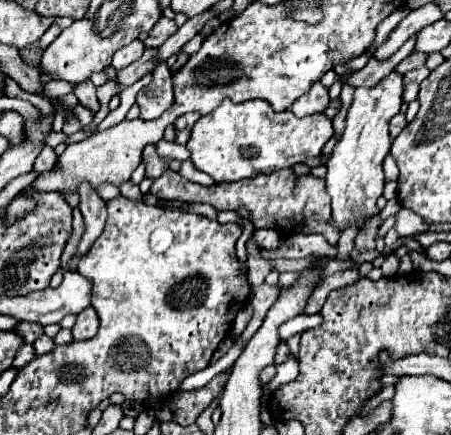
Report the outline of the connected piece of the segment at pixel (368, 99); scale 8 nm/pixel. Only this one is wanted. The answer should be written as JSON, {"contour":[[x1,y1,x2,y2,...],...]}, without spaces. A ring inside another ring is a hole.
{"contour":[[391,73,375,89,355,89,353,105,347,113,347,127,341,135,341,141,335,145,327,161,327,191,335,197,335,211,331,223,343,231,349,225,355,225,359,231,365,227,365,221,373,215,379,215,377,199,383,193,383,159,389,153,389,119,395,117,401,109,403,95,403,77]]}

